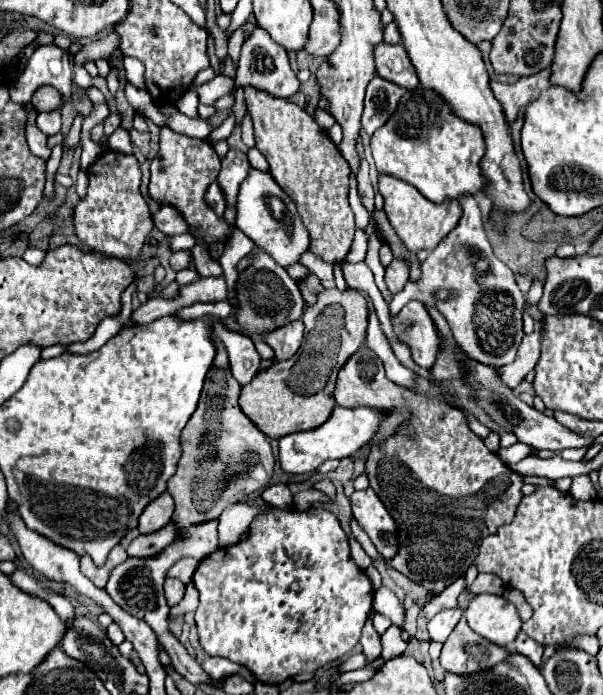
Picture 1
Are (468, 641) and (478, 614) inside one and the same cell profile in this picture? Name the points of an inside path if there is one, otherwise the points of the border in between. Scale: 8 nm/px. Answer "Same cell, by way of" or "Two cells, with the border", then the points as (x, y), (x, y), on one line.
Two cells, with the border (464, 617), (474, 632), (483, 636), (486, 640), (492, 641), (494, 644), (510, 648)

